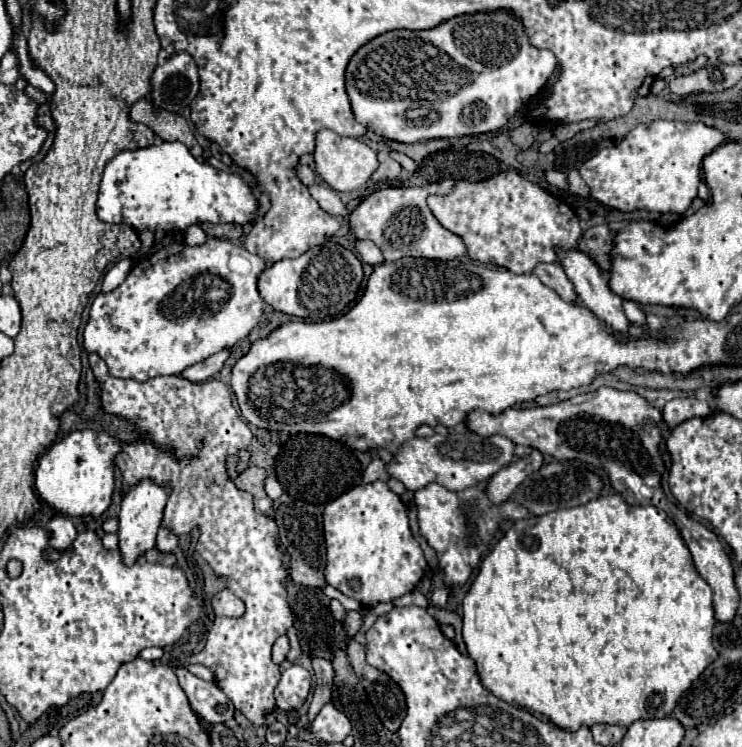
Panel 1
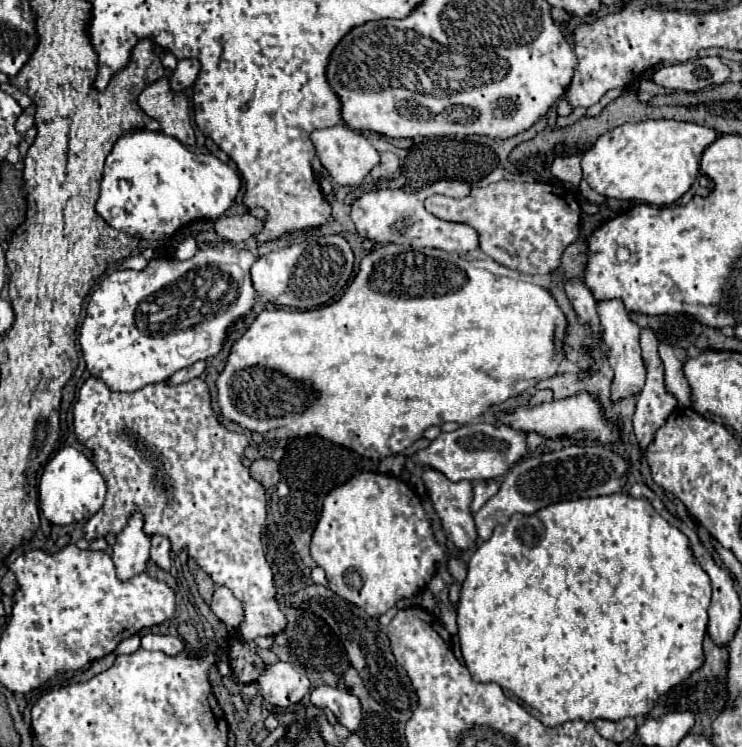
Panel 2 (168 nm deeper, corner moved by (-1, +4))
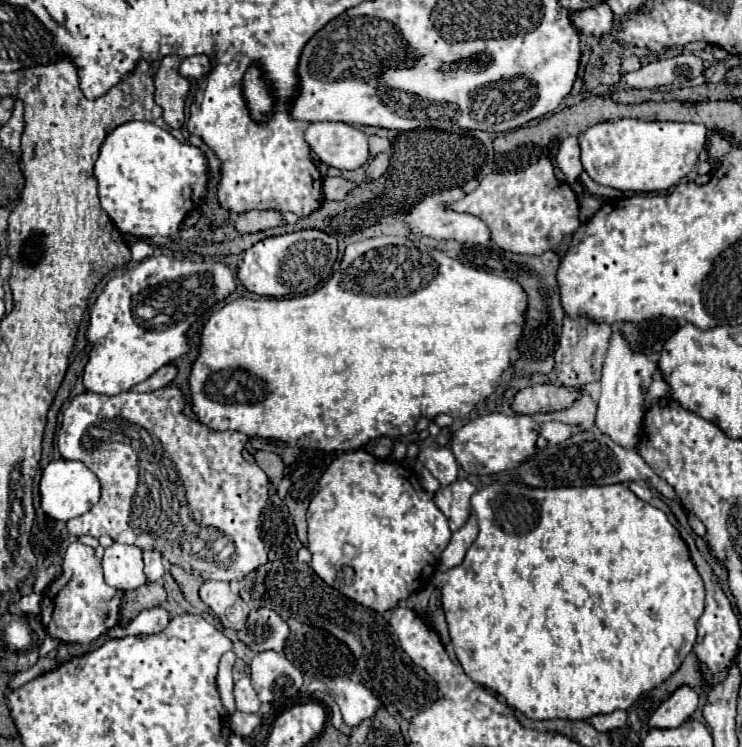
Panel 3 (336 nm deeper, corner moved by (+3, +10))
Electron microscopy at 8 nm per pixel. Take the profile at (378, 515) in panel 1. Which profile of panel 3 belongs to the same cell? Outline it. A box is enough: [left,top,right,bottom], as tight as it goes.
[308,451,450,613]

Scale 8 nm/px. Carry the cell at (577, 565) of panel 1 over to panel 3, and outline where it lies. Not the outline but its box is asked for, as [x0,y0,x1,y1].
[442,483,704,721]

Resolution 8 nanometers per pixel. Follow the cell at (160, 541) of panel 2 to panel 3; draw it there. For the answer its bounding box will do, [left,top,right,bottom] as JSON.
[144,549,164,581]

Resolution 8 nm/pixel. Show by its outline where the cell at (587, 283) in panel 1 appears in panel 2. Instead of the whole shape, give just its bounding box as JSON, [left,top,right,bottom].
[598,299,646,401]

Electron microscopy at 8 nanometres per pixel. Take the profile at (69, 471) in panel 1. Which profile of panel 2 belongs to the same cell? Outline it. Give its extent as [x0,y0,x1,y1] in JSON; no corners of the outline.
[38,447,106,525]

